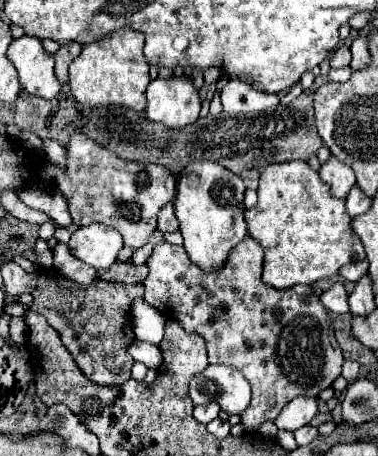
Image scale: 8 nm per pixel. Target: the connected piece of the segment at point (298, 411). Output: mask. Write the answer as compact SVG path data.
M296 397L280 411L280 415L276 417L274 423L278 425L278 429L296 431L296 429L308 425L316 413L318 413L316 399L312 399L312 397Z

